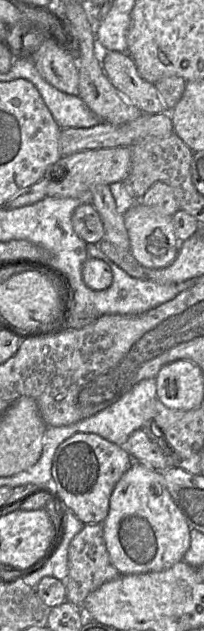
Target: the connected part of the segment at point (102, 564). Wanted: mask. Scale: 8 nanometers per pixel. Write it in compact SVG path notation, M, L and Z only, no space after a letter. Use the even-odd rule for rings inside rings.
M87 524L72 539L68 550L69 574L66 583L67 601L82 610L86 597L102 584L117 578L120 573L111 562L104 539L102 524Z

